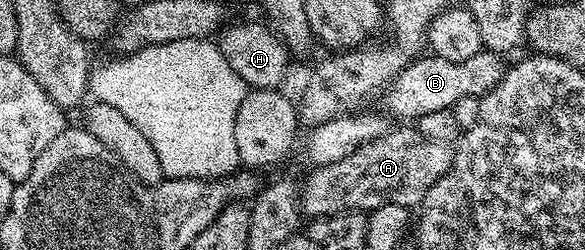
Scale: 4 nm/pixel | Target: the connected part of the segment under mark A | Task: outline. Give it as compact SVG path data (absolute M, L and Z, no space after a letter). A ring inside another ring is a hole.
M394 126L388 134L352 150L352 154L340 158L340 162L314 168L311 176L301 181L300 208L310 218L337 212L369 214L375 208L389 204L414 210L421 205L424 194L440 182L453 161L451 145L424 138L417 127Z

